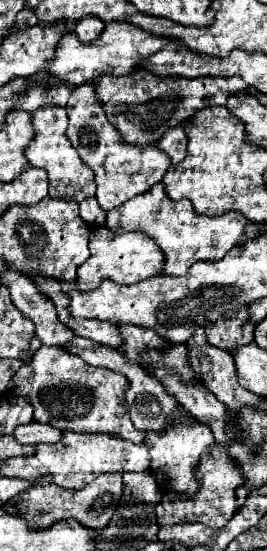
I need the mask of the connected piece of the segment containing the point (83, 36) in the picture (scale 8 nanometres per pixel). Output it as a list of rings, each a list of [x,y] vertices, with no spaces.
[[[84,17],[84,19],[80,19],[76,23],[74,33],[76,33],[76,37],[82,43],[90,43],[90,41],[94,41],[102,33],[102,29],[104,29],[104,23],[100,19],[96,19],[96,17]]]

